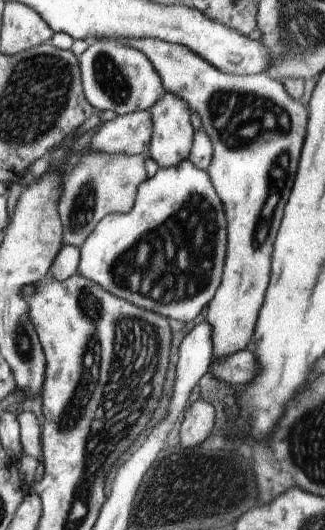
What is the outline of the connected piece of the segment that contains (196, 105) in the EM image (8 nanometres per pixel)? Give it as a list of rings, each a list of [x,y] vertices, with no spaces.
[[[158,38],[111,39],[141,51],[153,65],[161,79],[164,92],[179,97],[195,114],[199,114],[200,128],[212,144],[212,155],[206,173],[213,190],[221,201],[227,220],[227,250],[219,286],[213,298],[207,303],[204,321],[210,326],[212,362],[243,350],[254,333],[254,326],[261,308],[270,277],[270,256],[281,220],[281,210],[287,202],[299,148],[305,136],[307,111],[299,101],[291,99],[281,82],[272,79],[265,72],[254,75],[232,75],[218,71],[205,59],[186,46],[176,45]]]

